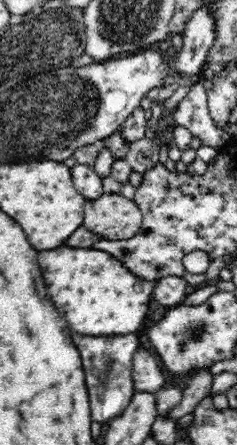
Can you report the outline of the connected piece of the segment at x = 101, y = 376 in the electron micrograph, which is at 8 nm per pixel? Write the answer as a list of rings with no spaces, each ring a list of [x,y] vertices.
[[[73,335],[73,341],[83,357],[83,369],[87,377],[87,389],[91,397],[91,417],[93,421],[109,421],[124,413],[136,389],[131,375],[134,353],[141,345],[137,335],[113,335],[113,337],[89,337],[89,335]]]

